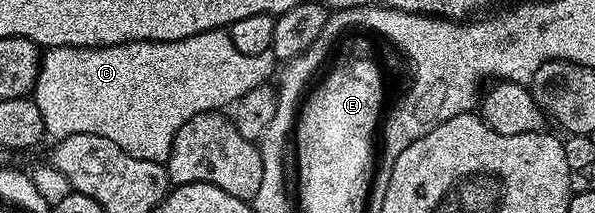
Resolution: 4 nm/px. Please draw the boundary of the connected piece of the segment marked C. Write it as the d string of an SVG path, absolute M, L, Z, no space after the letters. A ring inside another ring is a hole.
M219 28L171 42L121 42L115 46L56 46L41 55L38 79L32 91L36 108L44 116L44 128L51 139L68 136L104 136L116 148L140 160L165 164L172 152L176 132L197 114L209 114L233 107L244 92L267 85L274 74L273 53L244 56L232 44L229 33Z

